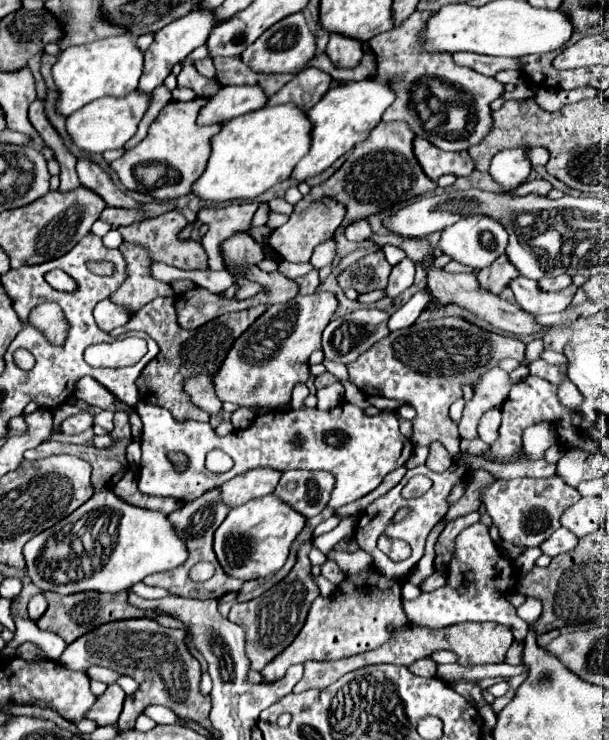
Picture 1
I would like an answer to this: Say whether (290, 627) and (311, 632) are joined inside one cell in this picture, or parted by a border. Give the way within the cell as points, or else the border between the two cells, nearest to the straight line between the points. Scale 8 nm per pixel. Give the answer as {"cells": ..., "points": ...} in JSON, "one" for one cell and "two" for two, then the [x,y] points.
{"cells":"two","points":[[261,672],[264,670],[264,667],[268,666],[268,663],[271,663],[280,655],[298,636],[306,622],[306,617],[312,603],[321,596]]}

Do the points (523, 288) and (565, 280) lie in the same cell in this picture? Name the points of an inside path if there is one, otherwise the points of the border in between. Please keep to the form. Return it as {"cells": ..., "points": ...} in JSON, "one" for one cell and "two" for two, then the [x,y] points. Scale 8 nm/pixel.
{"cells":"two","points":[[538,282],[539,286],[544,291],[549,292],[560,291],[560,289],[565,289],[566,287],[572,285]]}

